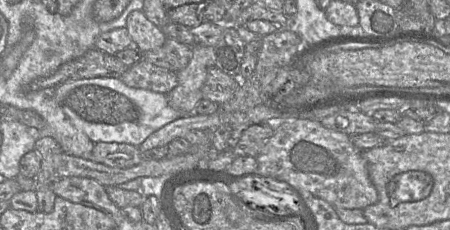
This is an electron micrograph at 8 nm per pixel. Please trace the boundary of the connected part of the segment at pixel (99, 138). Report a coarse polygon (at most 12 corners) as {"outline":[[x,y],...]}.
{"outline":[[120,78],[67,80],[55,101],[93,143],[139,147],[182,116]]}

